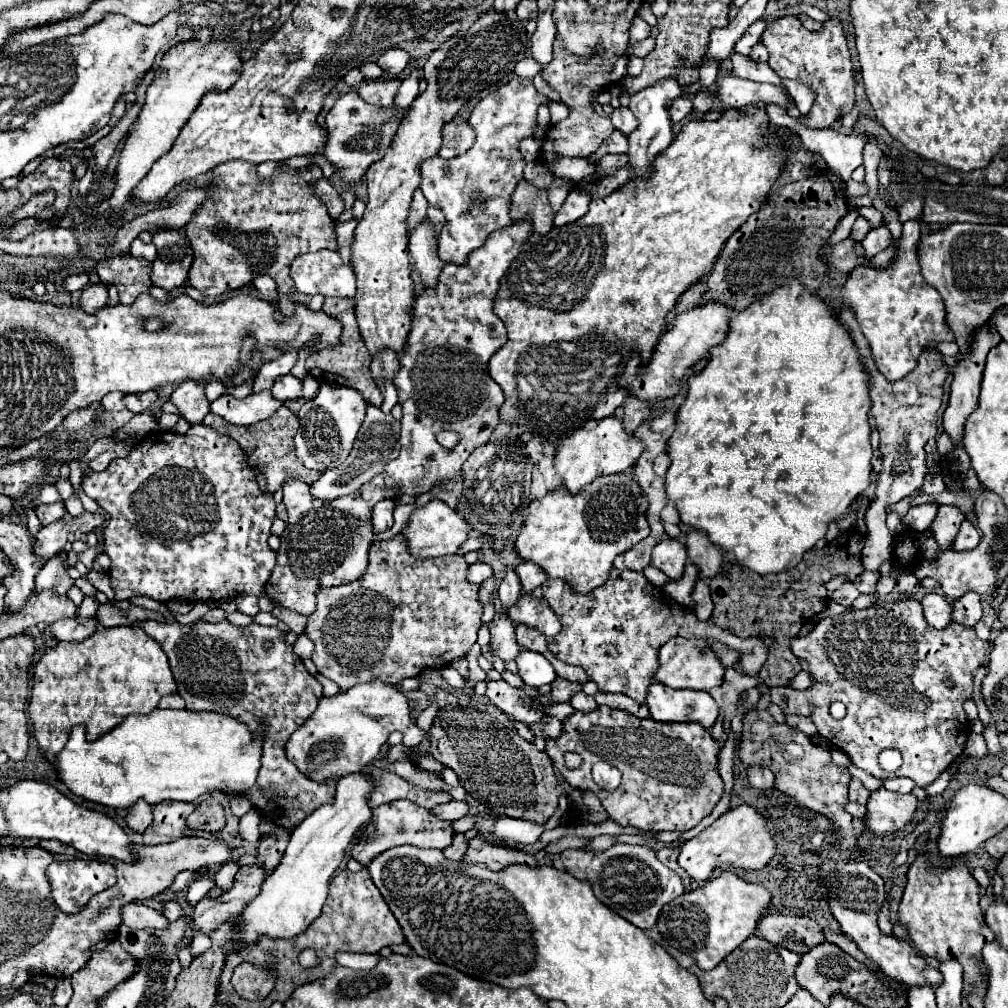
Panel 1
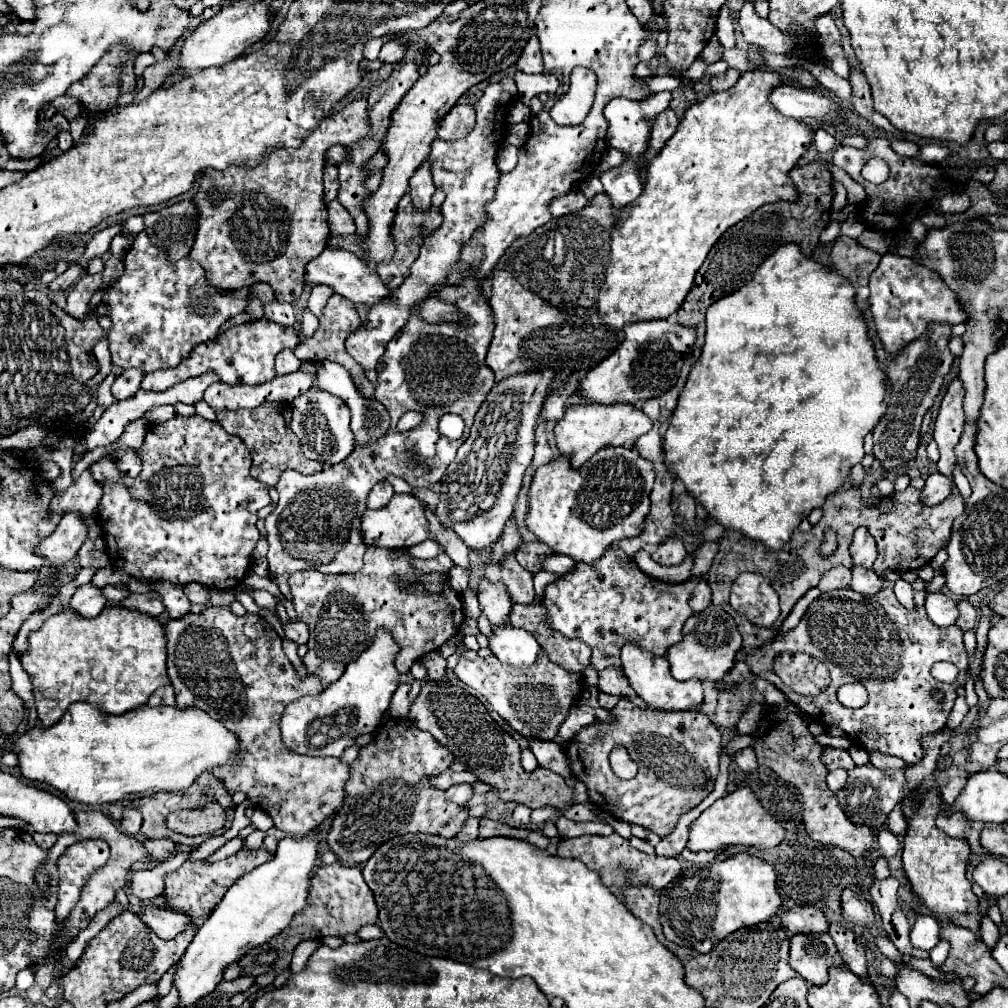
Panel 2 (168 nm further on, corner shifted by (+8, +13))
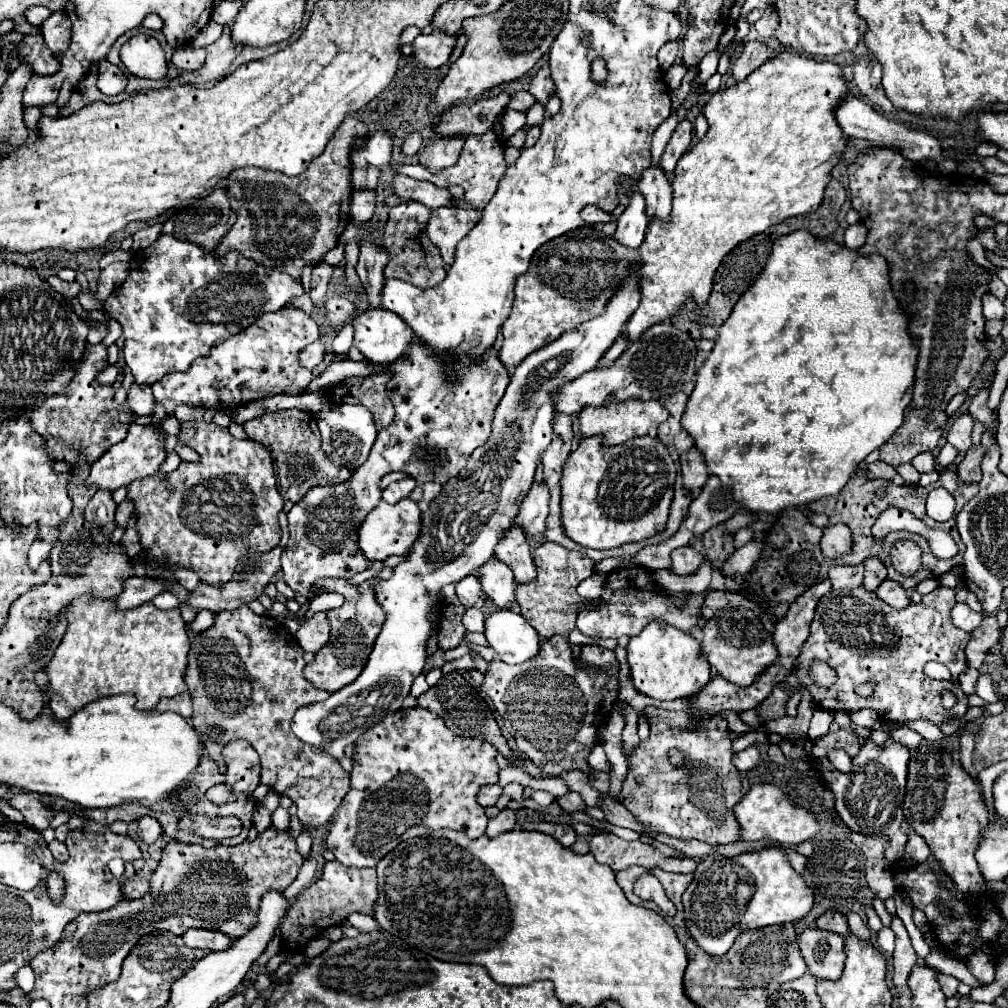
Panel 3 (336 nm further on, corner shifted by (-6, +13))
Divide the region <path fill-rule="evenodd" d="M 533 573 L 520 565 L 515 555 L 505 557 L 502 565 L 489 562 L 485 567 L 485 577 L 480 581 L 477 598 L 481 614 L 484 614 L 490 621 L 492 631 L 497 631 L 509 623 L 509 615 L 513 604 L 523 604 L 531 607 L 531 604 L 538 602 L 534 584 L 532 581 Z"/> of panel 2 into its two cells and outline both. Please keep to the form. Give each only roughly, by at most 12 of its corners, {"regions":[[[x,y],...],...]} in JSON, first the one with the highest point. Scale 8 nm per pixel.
{"regions":[[[515,555],[485,567],[490,583],[504,585],[513,604],[538,602],[532,576]],[[484,577],[477,598],[492,631],[509,623],[513,603],[504,585]]]}

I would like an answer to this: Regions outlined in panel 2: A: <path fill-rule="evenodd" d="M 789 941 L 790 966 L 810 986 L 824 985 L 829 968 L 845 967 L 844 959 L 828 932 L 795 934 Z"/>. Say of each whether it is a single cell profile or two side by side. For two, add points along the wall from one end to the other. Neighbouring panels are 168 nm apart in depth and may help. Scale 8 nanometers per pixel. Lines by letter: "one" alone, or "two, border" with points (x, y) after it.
A: one

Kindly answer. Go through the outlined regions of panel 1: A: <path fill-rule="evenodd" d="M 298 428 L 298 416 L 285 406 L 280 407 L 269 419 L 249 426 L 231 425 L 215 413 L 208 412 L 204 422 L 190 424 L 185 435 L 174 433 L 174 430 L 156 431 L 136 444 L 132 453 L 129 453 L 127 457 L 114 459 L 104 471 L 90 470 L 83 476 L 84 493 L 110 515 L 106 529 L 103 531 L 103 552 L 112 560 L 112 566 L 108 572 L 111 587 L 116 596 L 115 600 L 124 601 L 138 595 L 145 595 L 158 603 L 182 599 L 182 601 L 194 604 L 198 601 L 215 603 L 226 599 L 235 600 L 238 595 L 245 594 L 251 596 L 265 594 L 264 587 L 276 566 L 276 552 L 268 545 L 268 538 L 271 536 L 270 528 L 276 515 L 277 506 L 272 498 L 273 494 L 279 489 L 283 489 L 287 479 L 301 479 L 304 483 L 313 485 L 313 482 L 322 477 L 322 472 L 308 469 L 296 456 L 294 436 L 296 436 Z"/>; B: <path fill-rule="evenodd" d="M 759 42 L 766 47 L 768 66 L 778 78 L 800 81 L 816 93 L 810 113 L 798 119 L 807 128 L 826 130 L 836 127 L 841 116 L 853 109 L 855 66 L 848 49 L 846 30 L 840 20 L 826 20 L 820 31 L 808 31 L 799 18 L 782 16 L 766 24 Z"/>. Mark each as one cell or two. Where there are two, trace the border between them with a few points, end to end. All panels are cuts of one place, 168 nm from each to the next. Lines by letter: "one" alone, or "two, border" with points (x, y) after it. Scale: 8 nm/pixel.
A: two, border (203, 424), (231, 436), (245, 454), (247, 464), (255, 473), (259, 488), (273, 493)
B: one

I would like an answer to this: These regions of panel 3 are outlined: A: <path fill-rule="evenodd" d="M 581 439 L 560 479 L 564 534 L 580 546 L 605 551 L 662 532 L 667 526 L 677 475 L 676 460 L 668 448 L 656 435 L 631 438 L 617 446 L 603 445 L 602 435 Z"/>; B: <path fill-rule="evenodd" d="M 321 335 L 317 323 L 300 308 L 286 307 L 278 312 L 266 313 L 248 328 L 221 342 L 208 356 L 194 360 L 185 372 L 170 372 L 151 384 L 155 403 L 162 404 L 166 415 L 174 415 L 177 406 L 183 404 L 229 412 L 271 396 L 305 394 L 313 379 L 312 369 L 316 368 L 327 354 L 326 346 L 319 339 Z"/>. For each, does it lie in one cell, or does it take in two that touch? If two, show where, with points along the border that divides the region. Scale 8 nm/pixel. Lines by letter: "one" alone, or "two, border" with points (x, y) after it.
A: one
B: two, border (318, 339), (308, 343), (298, 354), (300, 362), (311, 370)

